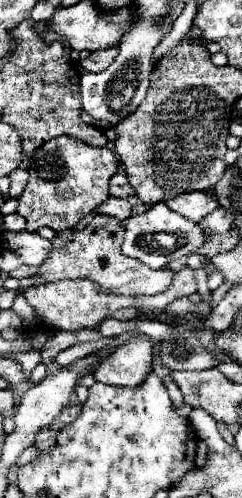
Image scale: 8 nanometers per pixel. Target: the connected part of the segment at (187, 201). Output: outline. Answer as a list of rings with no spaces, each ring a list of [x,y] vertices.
[[[189,192],[189,194],[181,194],[177,198],[171,198],[165,202],[171,210],[183,214],[185,218],[193,220],[193,222],[201,222],[203,216],[211,214],[219,202],[217,198],[211,198],[209,194],[205,192]]]

